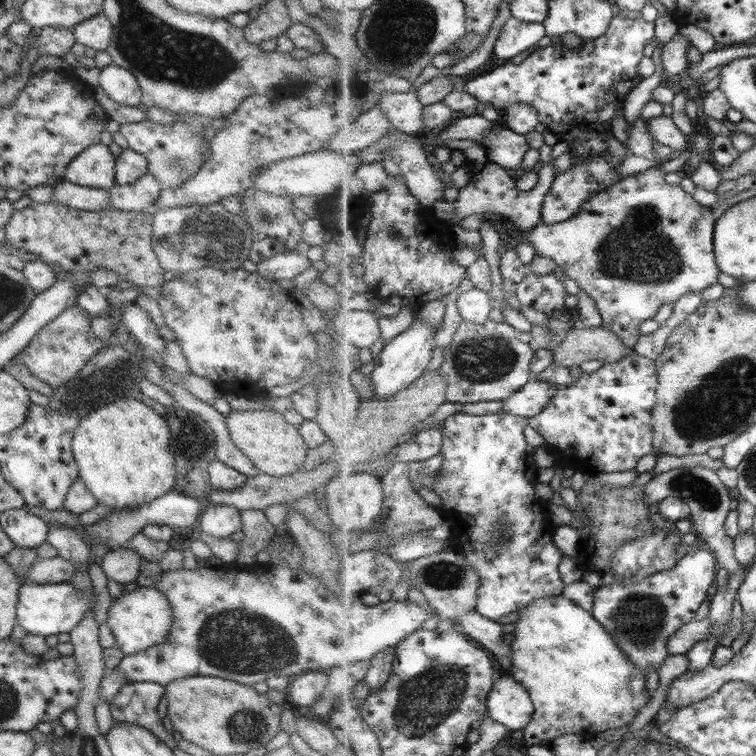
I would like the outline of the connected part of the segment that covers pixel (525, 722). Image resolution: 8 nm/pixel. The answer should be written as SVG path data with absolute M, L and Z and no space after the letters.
M512 674L500 677L491 692L489 715L512 732L523 733L534 721L537 708L530 691Z

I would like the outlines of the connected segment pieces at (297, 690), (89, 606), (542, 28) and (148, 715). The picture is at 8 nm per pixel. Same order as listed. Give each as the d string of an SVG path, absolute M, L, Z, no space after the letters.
M307 671L297 675L291 681L287 690L287 698L294 705L298 704L302 711L304 708L312 707L324 693L328 685L329 675L327 671Z
M38 582L24 583L18 593L16 603L16 622L26 630L28 635L56 636L62 632L70 632L84 616L94 611L97 594L92 590L90 594L82 592L80 588L72 586L70 582L58 584L38 584Z
M511 17L495 43L494 52L500 58L508 60L538 46L540 40L546 36L547 28L544 23L524 22Z
M157 682L124 683L111 703L114 724L134 724L150 730L170 749L177 748L175 739L168 736L162 720L158 718L158 705L165 693L165 685Z

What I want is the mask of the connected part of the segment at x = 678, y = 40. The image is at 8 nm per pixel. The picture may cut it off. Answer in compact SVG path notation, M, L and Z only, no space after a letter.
M677 33L662 49L663 68L666 77L674 83L679 75L688 71L692 65L688 58L688 48L693 45L688 38Z

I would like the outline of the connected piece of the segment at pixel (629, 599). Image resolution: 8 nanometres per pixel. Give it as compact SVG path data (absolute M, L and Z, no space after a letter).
M691 543L688 555L670 570L658 572L632 585L613 582L601 586L595 594L592 611L644 674L648 674L645 670L650 668L658 671L670 656L672 636L682 626L698 618L698 610L708 600L710 588L718 578L719 568L714 551L703 550Z

